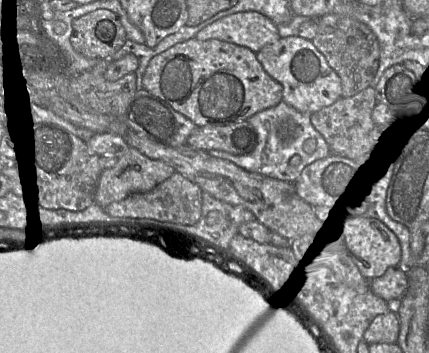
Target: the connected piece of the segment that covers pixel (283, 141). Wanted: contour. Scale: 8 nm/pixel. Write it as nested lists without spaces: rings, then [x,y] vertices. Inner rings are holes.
[[[282,100],[277,105],[264,109],[247,119],[255,128],[258,137],[257,145],[252,152],[233,155],[220,150],[210,150],[208,153],[213,157],[231,161],[247,171],[294,183],[304,167],[332,153],[323,136],[312,125],[310,115],[311,113],[300,112]],[[308,138],[316,140],[316,149],[312,153],[306,152],[303,148],[303,143]],[[296,154],[300,156],[301,161],[293,165],[290,159]]]

